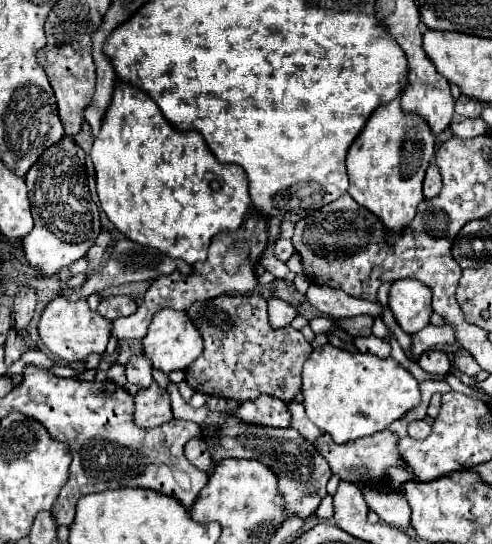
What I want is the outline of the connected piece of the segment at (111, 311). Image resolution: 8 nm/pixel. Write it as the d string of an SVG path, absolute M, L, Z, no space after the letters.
M118 295L118 297L108 297L108 299L102 299L100 305L98 305L98 313L104 317L104 319L118 319L118 317L128 317L132 315L134 311L138 309L138 305L126 297L126 295Z

